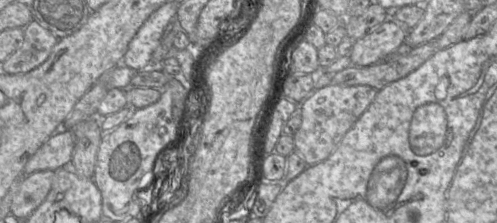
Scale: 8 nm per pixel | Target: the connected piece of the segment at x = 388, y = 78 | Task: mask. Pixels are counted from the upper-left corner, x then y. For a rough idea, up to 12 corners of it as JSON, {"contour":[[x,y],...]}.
{"contour":[[435,40],[370,66],[350,66],[332,77],[340,86],[381,90],[420,67]]}

